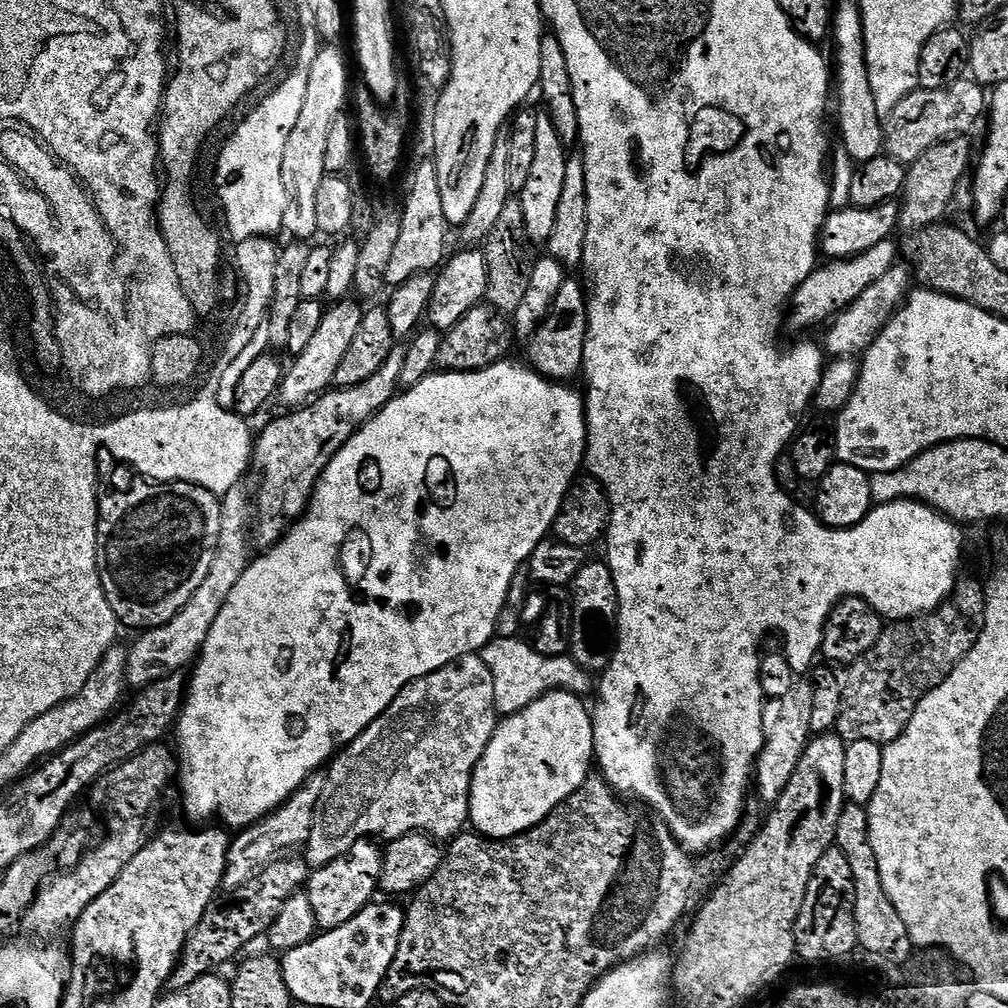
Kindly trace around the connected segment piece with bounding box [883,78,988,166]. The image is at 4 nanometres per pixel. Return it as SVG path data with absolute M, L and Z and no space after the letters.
M971 78L959 80L941 90L917 89L894 108L894 113L884 120L885 153L907 166L930 148L943 140L953 139L966 133L985 115L988 96L985 89Z

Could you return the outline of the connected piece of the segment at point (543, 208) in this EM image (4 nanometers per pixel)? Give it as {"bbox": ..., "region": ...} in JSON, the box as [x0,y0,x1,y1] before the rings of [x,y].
{"bbox":[518,114,570,246],"region":[[[540,114],[537,118],[535,131],[534,158],[529,173],[523,176],[518,193],[518,199],[524,215],[524,234],[529,241],[532,240],[540,246],[547,245],[548,238],[553,230],[553,220],[557,214],[558,198],[562,196],[562,186],[566,174],[570,171],[570,164],[564,157],[566,146],[561,142],[554,124],[547,114]]]}

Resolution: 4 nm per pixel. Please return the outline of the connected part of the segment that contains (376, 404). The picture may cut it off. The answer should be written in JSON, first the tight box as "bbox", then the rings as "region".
{"bbox":[254,346,405,546],"region":[[[400,346],[393,347],[392,352],[385,360],[376,374],[368,381],[362,382],[353,388],[333,387],[307,403],[299,410],[293,411],[290,416],[280,416],[273,424],[264,428],[261,436],[257,435],[254,440],[254,464],[260,467],[260,508],[264,513],[260,520],[260,540],[264,546],[271,546],[277,540],[283,538],[285,532],[296,523],[305,512],[316,490],[316,484],[320,481],[320,475],[326,470],[326,466],[338,454],[338,450],[346,441],[363,426],[368,423],[380,409],[392,401],[397,391],[402,374],[403,358],[405,349]]]}

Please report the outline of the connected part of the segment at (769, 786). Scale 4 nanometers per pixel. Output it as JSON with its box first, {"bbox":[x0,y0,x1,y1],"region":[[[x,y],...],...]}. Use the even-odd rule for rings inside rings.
{"bbox":[754,683,813,802],"region":[[[808,683],[804,688],[796,688],[796,692],[788,692],[788,696],[783,696],[784,700],[772,696],[764,705],[764,745],[755,763],[754,780],[756,784],[760,783],[761,798],[768,802],[775,802],[783,794],[813,735],[811,718],[808,717],[808,691],[812,687]]]}

